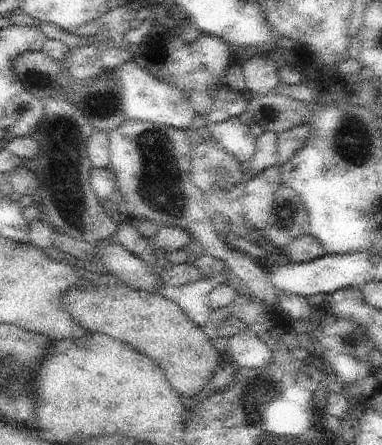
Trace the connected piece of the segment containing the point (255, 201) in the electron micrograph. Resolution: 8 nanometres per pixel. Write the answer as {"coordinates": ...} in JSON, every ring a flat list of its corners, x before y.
{"coordinates":[[274,165,253,175,247,183,243,198,243,216,254,229,266,228,270,213,273,211,275,190,284,183,280,173,280,165]]}

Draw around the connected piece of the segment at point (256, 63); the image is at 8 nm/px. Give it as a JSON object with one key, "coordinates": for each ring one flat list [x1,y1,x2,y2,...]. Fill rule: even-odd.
{"coordinates":[[252,56,243,62,243,73,248,92,254,95,269,95,280,83,279,67,274,60,264,56]]}

